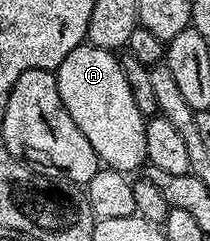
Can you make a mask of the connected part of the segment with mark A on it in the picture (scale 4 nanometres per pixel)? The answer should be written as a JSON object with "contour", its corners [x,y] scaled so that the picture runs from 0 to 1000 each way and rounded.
{"contour":[[[414,170],[305,237],[295,266],[267,282],[267,307],[286,419],[305,419],[324,485],[362,502],[362,535],[419,568],[419,602],[438,602],[467,639],[471,680],[586,718],[638,718],[657,689],[671,697],[700,672],[700,498],[629,402],[629,369],[610,369],[610,320],[581,282],[576,241],[548,216],[476,203]]]}

